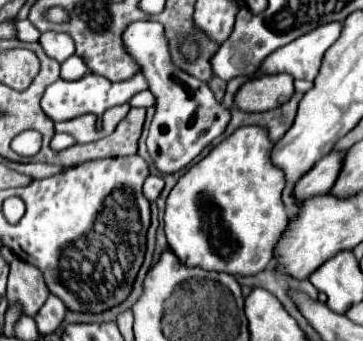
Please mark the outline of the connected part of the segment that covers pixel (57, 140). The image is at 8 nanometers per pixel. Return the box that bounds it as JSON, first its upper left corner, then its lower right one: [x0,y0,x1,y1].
[50,133,74,151]

